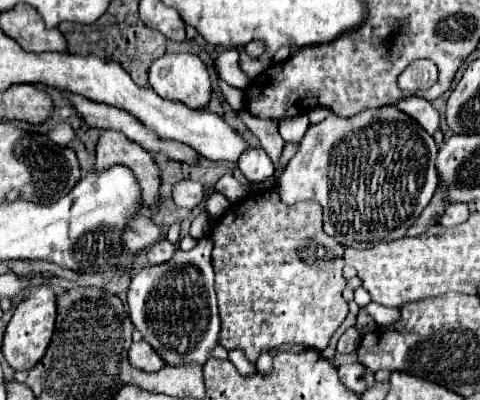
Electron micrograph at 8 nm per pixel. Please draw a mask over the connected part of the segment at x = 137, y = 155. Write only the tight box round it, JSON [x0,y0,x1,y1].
[96,130,160,210]

